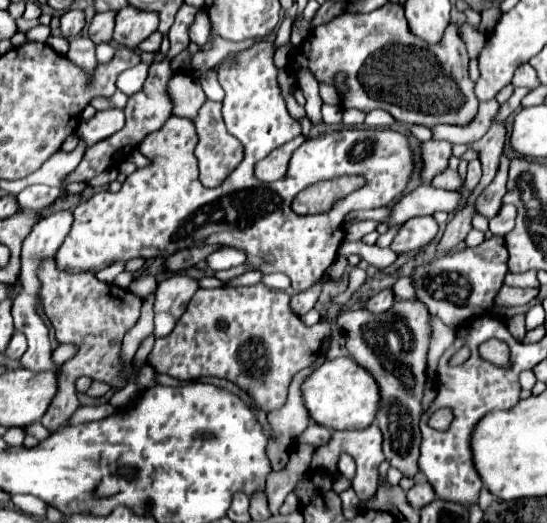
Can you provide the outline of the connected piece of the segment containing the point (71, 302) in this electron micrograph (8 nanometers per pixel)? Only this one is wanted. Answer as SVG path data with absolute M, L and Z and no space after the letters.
M53 258L45 260L37 272L41 280L41 300L43 310L49 316L49 320L55 326L55 336L61 344L73 342L79 346L79 354L65 362L59 370L59 392L53 398L49 410L41 418L41 424L53 434L69 426L69 420L73 412L81 406L77 392L75 392L75 380L81 376L91 376L93 380L111 384L113 388L121 388L123 380L119 376L121 362L121 340L125 332L137 322L139 310L141 310L141 298L135 296L129 290L123 290L115 284L103 284L99 282L91 272L83 274L69 274L55 268Z

